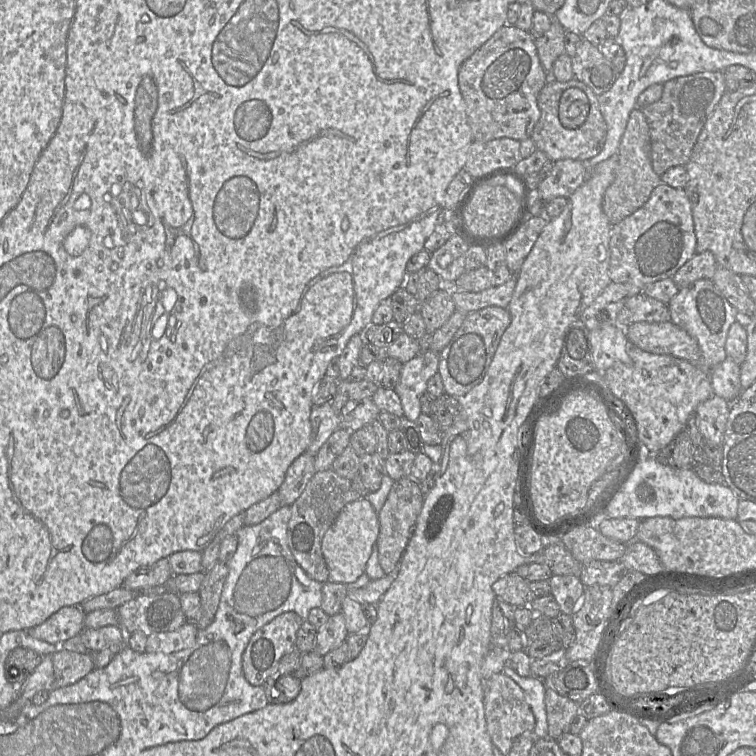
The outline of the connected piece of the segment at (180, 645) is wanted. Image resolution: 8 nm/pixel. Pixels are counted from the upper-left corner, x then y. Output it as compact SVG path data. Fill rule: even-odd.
M186 622L174 631L152 633L147 637L146 652L170 654L193 646L199 628L195 622Z

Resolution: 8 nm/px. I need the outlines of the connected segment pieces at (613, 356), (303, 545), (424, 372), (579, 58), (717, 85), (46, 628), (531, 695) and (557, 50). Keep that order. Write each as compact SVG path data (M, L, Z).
M621 326L601 327L590 330L589 338L594 369L600 374L606 372L615 363L629 364L625 328Z
M329 468L316 471L302 494L290 505L287 543L295 561L310 578L322 584L329 581L329 572L322 553L323 536L346 504L365 498L368 493L360 478L346 479Z
M431 349L403 363L400 379L393 388L400 397L404 416L416 421L421 412L420 398L426 392L428 380L438 372L440 353Z
M583 38L572 57L572 68L574 78L586 84L597 96L608 91L619 76L599 47Z
M723 71L698 72L667 81L661 98L642 108L650 129L651 162L656 174L661 177L669 168L688 163L706 120L726 91Z
M65 606L27 632L36 639L60 645L84 630L85 616L80 606Z
M508 664L503 668L502 673L514 680L523 690L525 700L529 704L535 717L535 738L548 738L549 730L544 701L547 681L543 681L533 675L522 677Z
M553 17L550 29L534 39L541 64L550 76L554 62L565 53L565 32L563 26Z

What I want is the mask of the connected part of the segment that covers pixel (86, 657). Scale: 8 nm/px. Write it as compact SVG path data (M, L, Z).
M59 648L52 656L55 687L78 682L95 669L93 653L77 653Z

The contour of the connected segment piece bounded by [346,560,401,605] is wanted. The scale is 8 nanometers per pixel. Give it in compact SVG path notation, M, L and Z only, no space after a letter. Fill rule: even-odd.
M401 561L388 575L376 580L371 580L366 573L354 582L347 584L348 594L351 599L363 604L377 604L398 575Z

